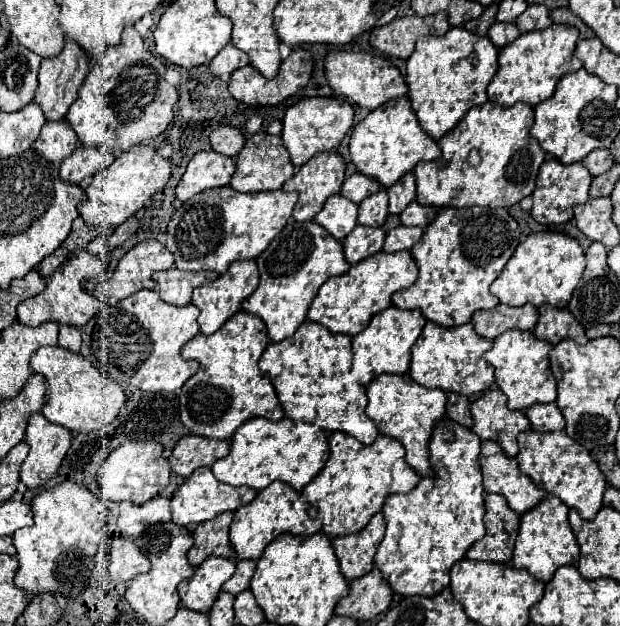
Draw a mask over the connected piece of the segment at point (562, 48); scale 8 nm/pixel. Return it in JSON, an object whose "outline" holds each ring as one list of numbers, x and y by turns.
{"outline":[[551,24,545,30,533,30,533,32,521,34,509,46,499,50,499,70,487,86,489,100,503,106,513,106,515,102,537,106,539,102,553,96,557,82,565,74,571,74,583,68,581,60,573,56,577,40,579,40,579,30,561,26,561,24]]}

